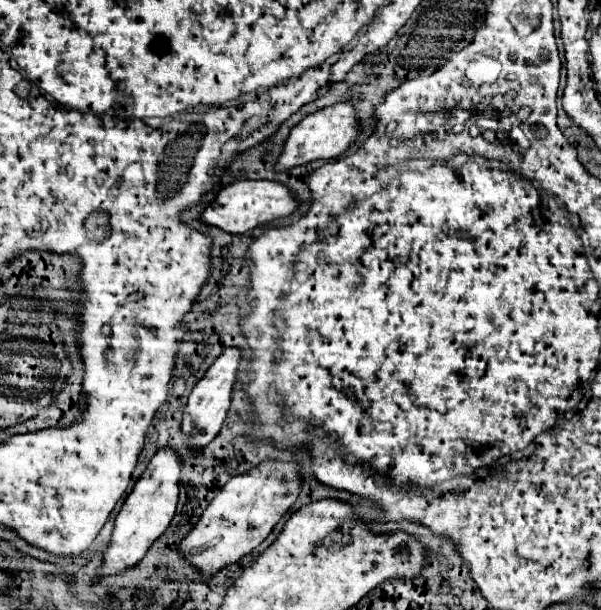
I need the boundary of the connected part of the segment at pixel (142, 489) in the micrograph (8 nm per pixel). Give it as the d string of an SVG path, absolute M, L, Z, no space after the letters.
M172 447L158 449L156 455L150 459L146 471L136 481L136 485L130 491L130 495L126 497L120 513L116 515L116 527L112 533L112 541L110 541L108 551L104 553L102 575L114 575L114 573L124 571L126 567L136 565L144 557L148 547L168 529L168 525L174 517L174 511L176 511L178 495L180 495L182 465L184 465L182 455L176 453Z

